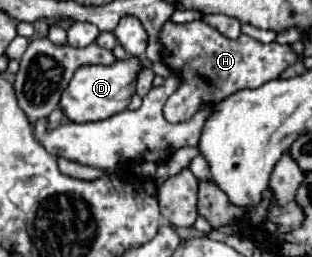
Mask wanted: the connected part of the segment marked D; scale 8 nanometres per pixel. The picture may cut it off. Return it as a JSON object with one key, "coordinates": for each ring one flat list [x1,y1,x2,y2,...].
{"coordinates":[[128,57,126,61,116,61,114,65,88,65,78,67,70,85,66,87,60,107,66,121,72,123,90,123,90,121,102,121,116,113,122,113,132,95,136,93,136,73,140,69,140,59]]}

